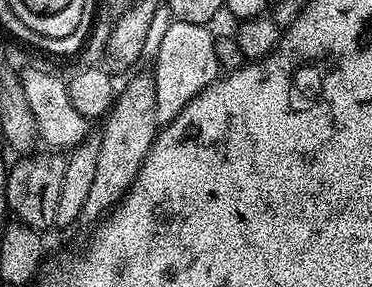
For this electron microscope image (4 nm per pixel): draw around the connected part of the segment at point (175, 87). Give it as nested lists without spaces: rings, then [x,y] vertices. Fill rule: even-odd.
[[[173,20],[161,46],[154,57],[155,70],[152,69],[154,91],[157,101],[157,118],[161,124],[171,122],[189,100],[210,86],[219,76],[219,61],[216,60],[215,37],[208,25],[197,25]]]

